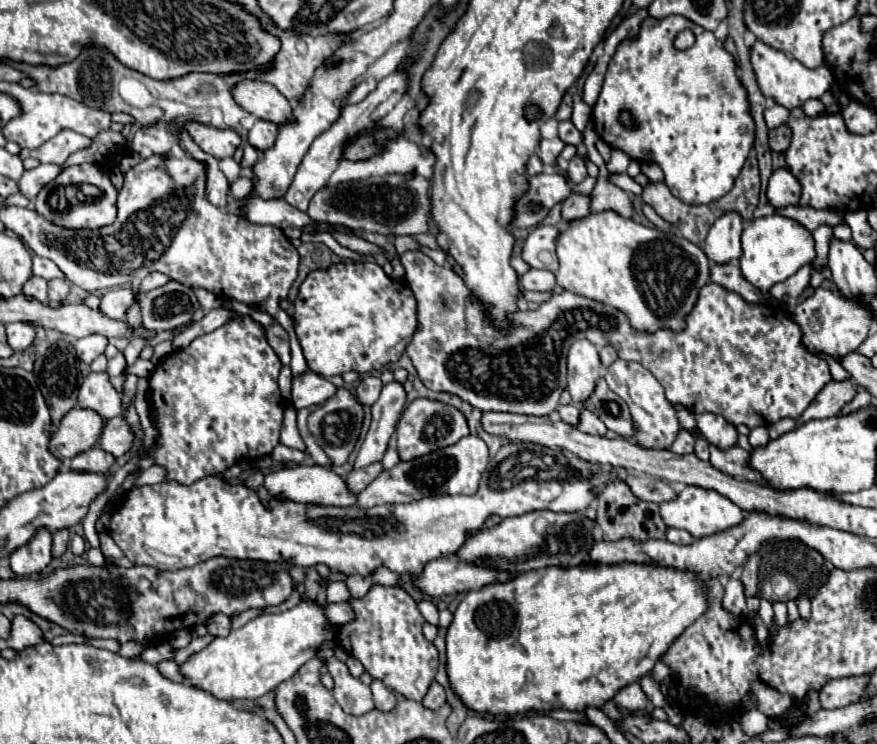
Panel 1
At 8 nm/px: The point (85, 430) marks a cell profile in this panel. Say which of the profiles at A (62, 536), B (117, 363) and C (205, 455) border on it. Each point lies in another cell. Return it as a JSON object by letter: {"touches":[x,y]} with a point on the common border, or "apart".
{"A":"apart","B":"apart","C":"apart"}

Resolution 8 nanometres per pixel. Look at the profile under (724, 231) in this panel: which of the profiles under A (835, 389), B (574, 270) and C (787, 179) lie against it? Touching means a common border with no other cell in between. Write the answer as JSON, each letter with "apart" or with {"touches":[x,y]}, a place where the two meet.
{"A":"apart","B":{"touches":[705,254]},"C":"apart"}

